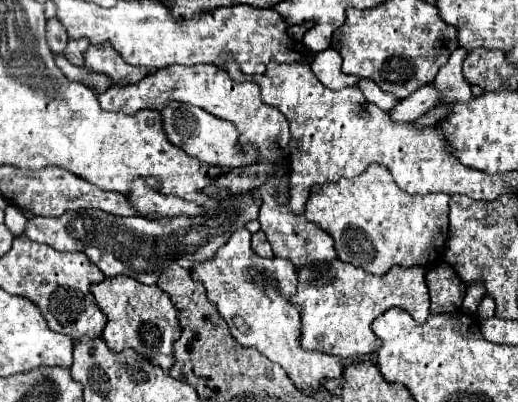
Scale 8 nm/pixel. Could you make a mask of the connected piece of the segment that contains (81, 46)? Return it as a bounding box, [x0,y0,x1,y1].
[64,39,88,67]

